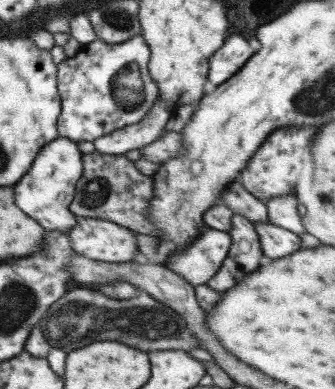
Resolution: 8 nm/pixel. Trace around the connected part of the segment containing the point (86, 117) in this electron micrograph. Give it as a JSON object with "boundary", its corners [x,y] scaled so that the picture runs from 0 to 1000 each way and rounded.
{"boundary":[[[403,90],[364,111],[310,111],[287,98],[239,121],[221,144],[170,167],[170,237],[179,252],[179,285],[170,301],[170,347],[218,365],[281,362],[373,321],[412,316],[448,285],[475,249],[472,221],[439,180],[445,121],[421,90]]]}

